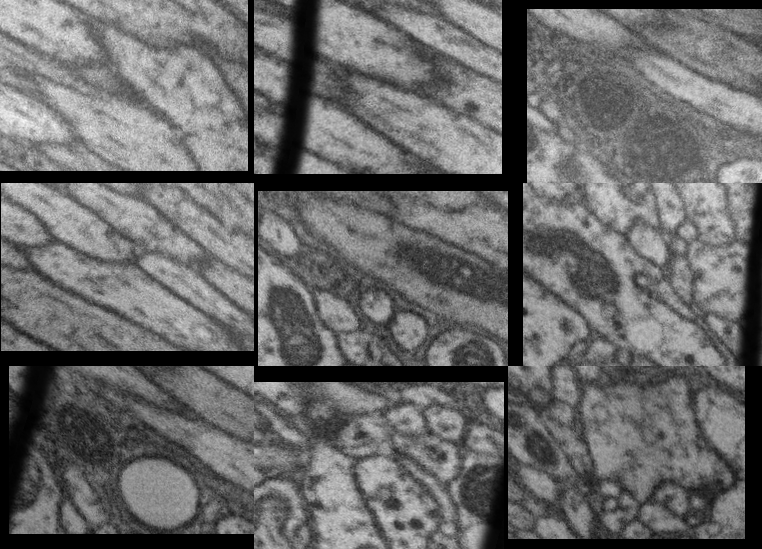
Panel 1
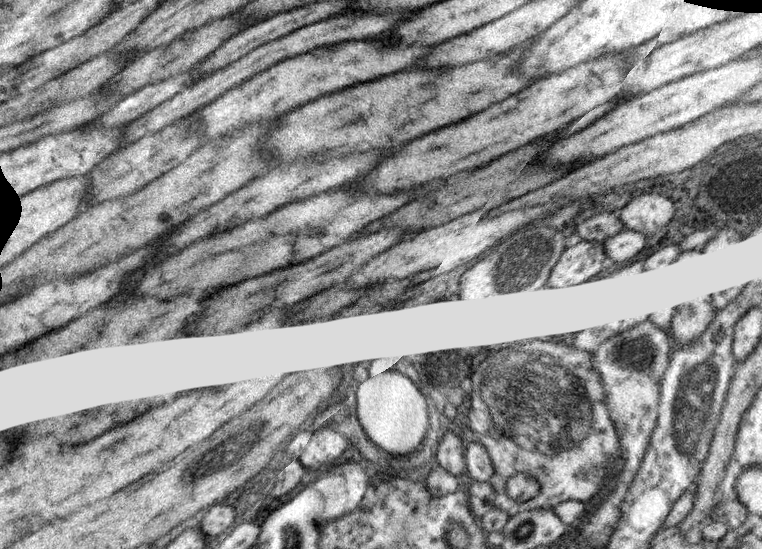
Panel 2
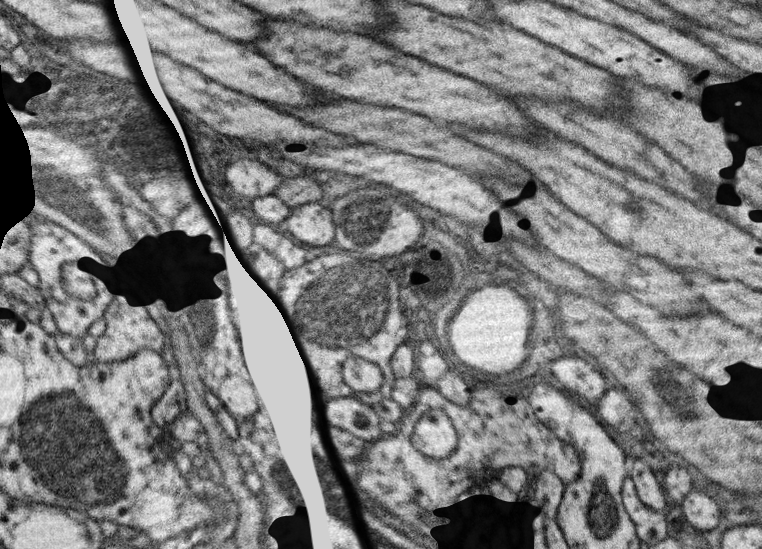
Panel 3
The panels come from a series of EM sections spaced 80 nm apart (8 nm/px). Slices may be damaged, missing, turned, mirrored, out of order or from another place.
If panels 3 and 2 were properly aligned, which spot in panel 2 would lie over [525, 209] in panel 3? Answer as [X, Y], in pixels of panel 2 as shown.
[402, 241]

